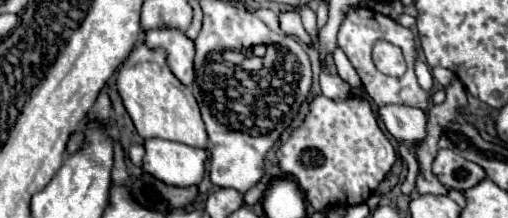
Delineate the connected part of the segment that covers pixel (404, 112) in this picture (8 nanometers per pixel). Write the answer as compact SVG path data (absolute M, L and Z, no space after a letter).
M386 104L378 106L378 118L386 126L386 130L402 140L408 148L418 146L422 136L426 136L426 112L412 106L396 106Z

